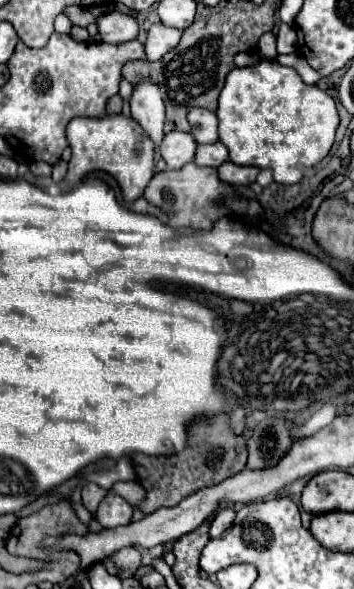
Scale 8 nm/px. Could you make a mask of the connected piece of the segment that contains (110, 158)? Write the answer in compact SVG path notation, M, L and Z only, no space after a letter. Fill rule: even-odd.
M122 114L104 118L74 118L66 132L72 148L66 174L68 186L76 186L86 174L100 170L116 178L126 202L134 202L144 194L144 188L154 176L154 146L150 146L150 138L142 134L140 126L132 118L124 118Z

